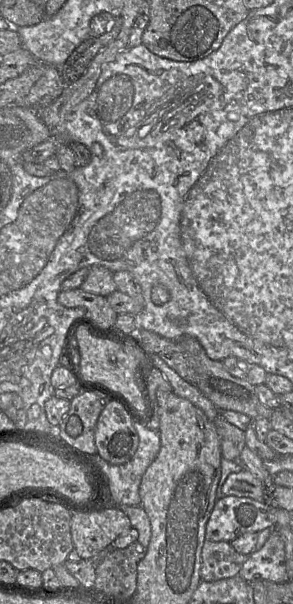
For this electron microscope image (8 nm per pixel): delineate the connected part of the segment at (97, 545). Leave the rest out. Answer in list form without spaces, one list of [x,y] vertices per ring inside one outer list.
[[[117,506],[72,513],[71,535],[75,550],[84,560],[112,548],[113,541],[132,528],[128,516]]]

